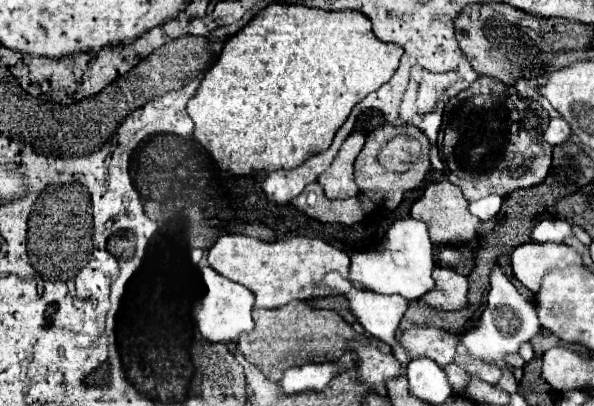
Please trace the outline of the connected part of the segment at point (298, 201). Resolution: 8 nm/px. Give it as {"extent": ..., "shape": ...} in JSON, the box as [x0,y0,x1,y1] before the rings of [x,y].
{"extent":[292,182,366,226],"shape":[[[318,182],[308,184],[304,192],[292,200],[292,206],[310,218],[330,224],[338,222],[350,226],[366,218],[360,196],[346,198],[346,200],[332,200],[324,196],[324,188],[320,188]]]}

